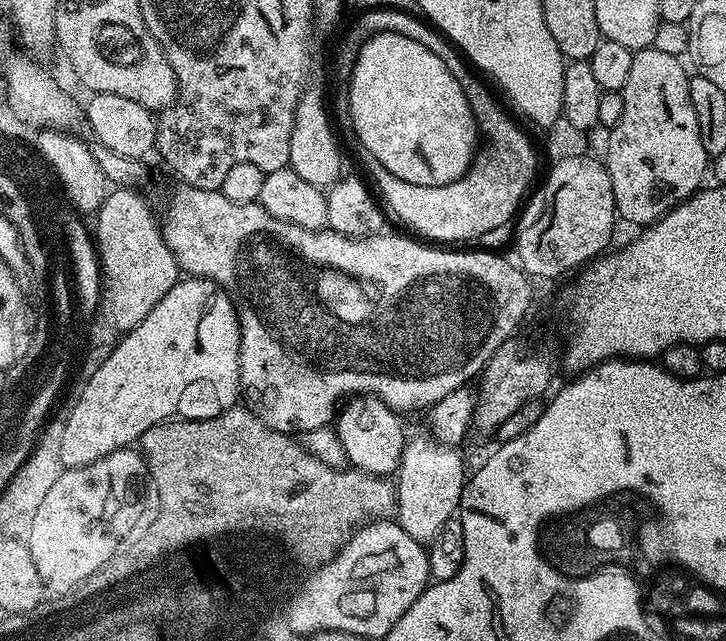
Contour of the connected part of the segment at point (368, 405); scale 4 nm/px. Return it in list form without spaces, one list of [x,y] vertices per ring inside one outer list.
[[[357,394],[351,397],[343,408],[344,413],[335,417],[334,431],[342,442],[345,461],[361,472],[391,477],[400,467],[402,450],[406,443],[406,431],[404,432],[403,426],[400,425],[401,417],[376,396]]]

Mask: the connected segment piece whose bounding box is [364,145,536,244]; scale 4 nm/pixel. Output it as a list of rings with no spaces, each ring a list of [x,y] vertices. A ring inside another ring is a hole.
[[[489,145],[485,146],[481,152],[476,153],[466,174],[444,186],[416,186],[412,182],[402,182],[400,178],[390,174],[377,159],[369,162],[364,168],[373,180],[371,183],[374,186],[376,183],[379,190],[377,193],[382,200],[384,198],[385,207],[388,206],[406,225],[414,228],[418,232],[417,235],[426,236],[425,239],[438,244],[474,240],[508,222],[510,224],[519,213],[523,200],[527,197],[536,178],[536,174],[518,174],[518,170],[508,170],[502,150],[490,150]]]

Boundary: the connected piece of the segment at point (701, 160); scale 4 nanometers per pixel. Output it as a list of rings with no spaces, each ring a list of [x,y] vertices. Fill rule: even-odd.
[[[654,47],[641,48],[634,55],[634,66],[630,66],[630,78],[626,78],[623,90],[622,118],[618,118],[618,126],[607,133],[606,163],[621,221],[629,220],[639,226],[655,224],[677,204],[700,191],[709,175],[710,157],[706,150],[702,150],[702,138],[698,135],[698,114],[694,114],[694,106],[690,102],[690,72],[680,63],[681,57],[664,54]]]

